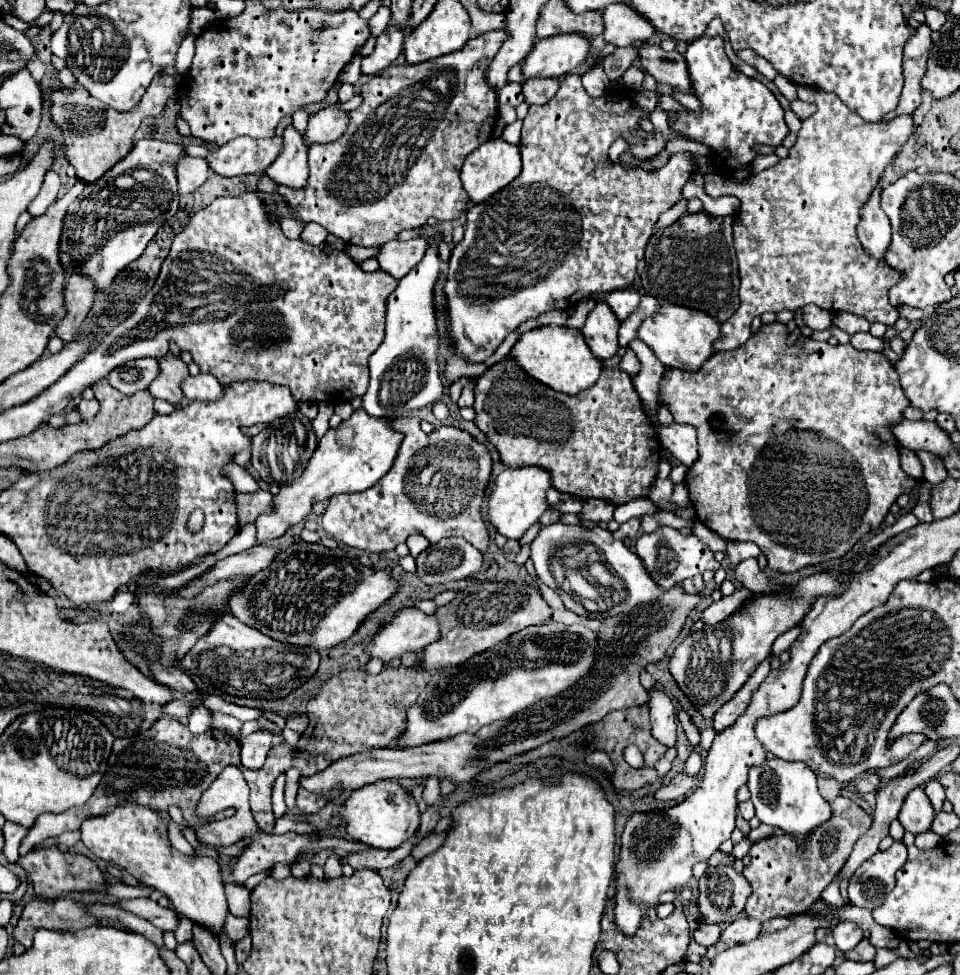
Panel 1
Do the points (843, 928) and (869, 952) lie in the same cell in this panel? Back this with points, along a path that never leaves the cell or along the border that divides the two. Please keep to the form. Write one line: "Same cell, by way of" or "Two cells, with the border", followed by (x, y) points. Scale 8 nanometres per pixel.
Two cells, with the border (845, 953), (848, 953), (850, 950), (856, 948), (856, 946), (858, 946), (858, 944), (865, 938)

